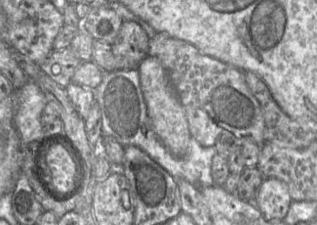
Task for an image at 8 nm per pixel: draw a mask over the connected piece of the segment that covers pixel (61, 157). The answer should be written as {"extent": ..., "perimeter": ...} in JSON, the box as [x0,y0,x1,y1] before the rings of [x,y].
{"extent":[44,145,75,193],"perimeter":[[[53,145],[44,156],[51,174],[51,189],[57,193],[71,190],[75,164],[67,150],[61,145]]]}

